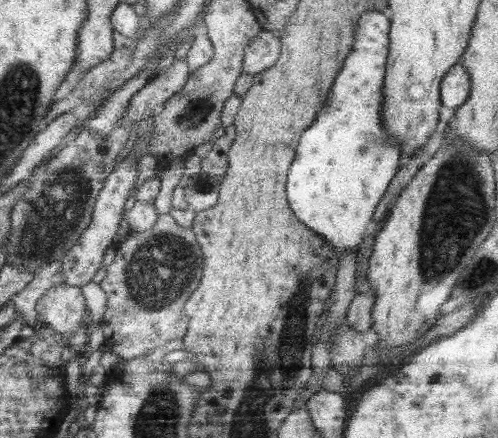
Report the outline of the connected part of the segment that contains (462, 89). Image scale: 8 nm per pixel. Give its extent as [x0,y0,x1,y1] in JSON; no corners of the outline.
[440,63,470,109]

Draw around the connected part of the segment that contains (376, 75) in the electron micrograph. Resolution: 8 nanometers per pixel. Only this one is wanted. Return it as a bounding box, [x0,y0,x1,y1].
[285,11,403,254]

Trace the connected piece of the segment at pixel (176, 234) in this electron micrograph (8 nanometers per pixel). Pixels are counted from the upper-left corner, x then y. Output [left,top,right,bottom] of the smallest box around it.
[102,212,204,358]

